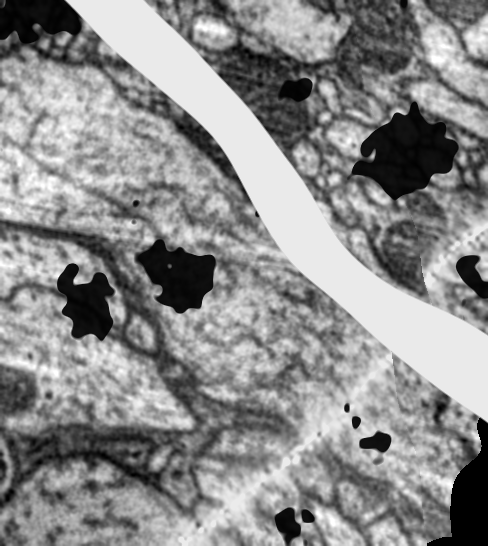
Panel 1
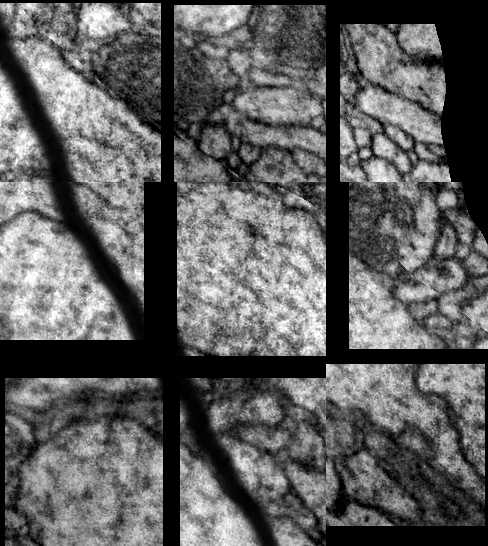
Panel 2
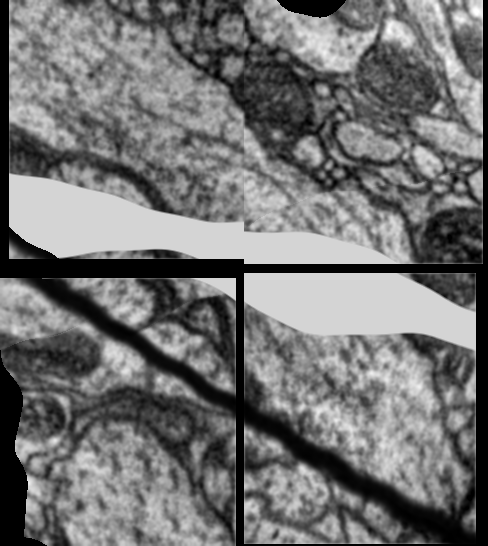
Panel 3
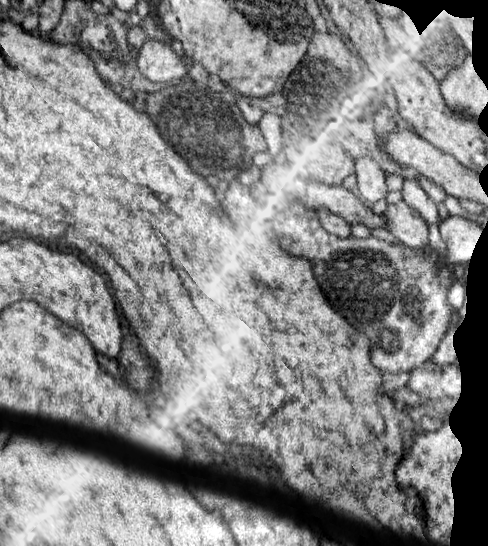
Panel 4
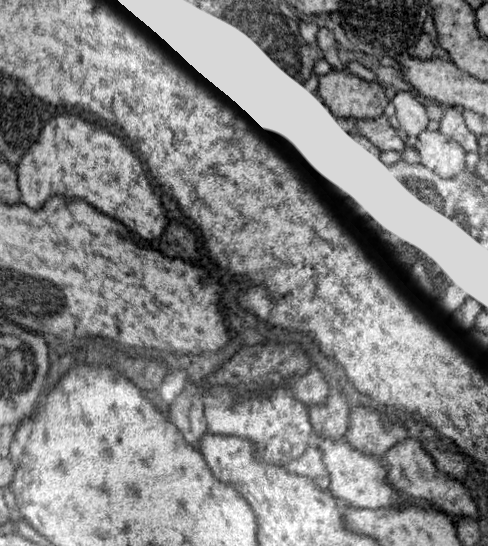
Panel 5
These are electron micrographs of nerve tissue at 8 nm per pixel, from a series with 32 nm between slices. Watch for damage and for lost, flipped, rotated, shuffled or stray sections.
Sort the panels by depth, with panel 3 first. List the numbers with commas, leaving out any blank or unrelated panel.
3, 5, 1, 4, 2

